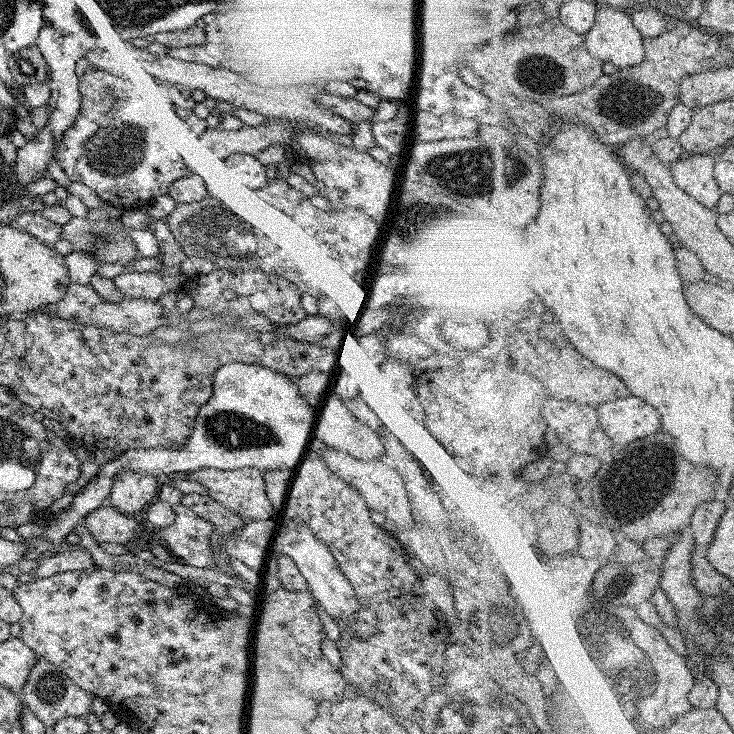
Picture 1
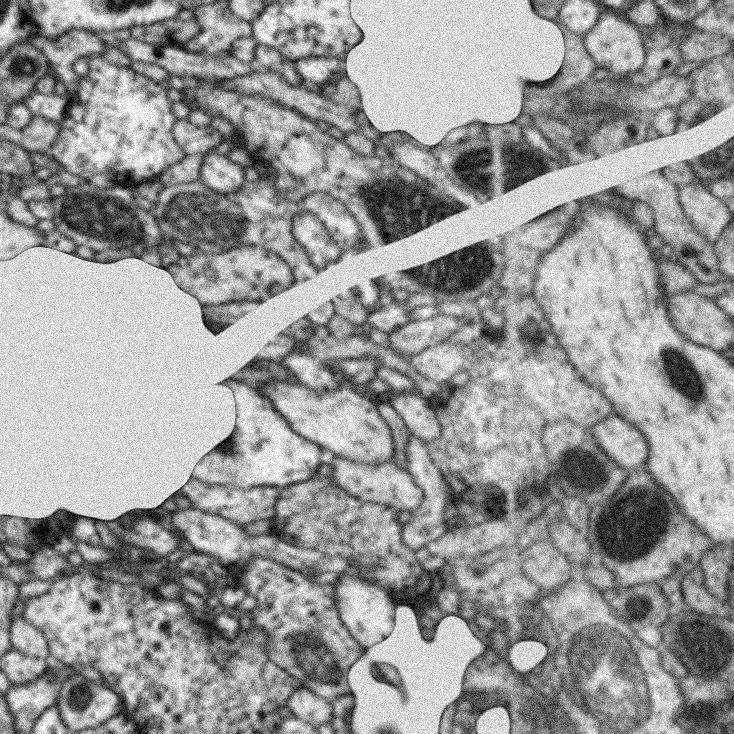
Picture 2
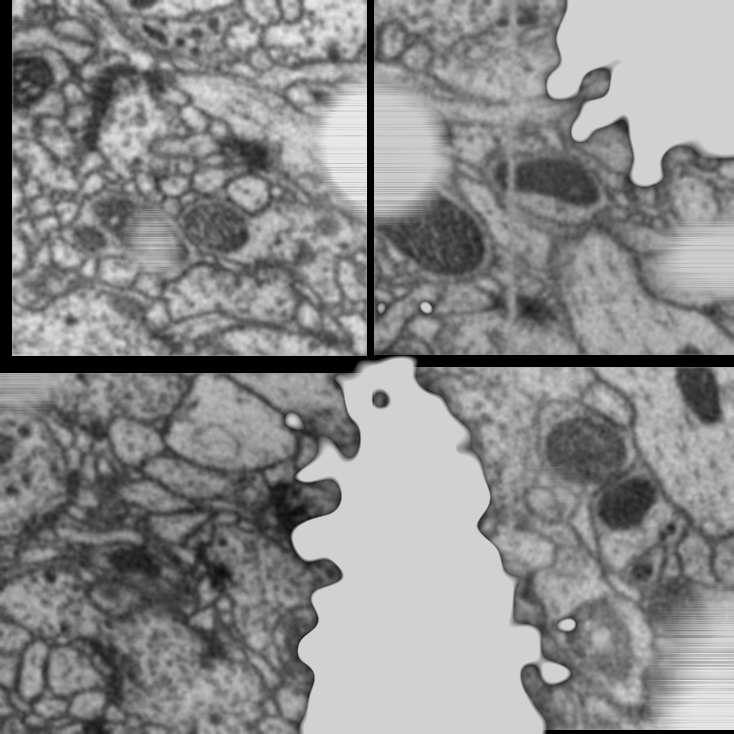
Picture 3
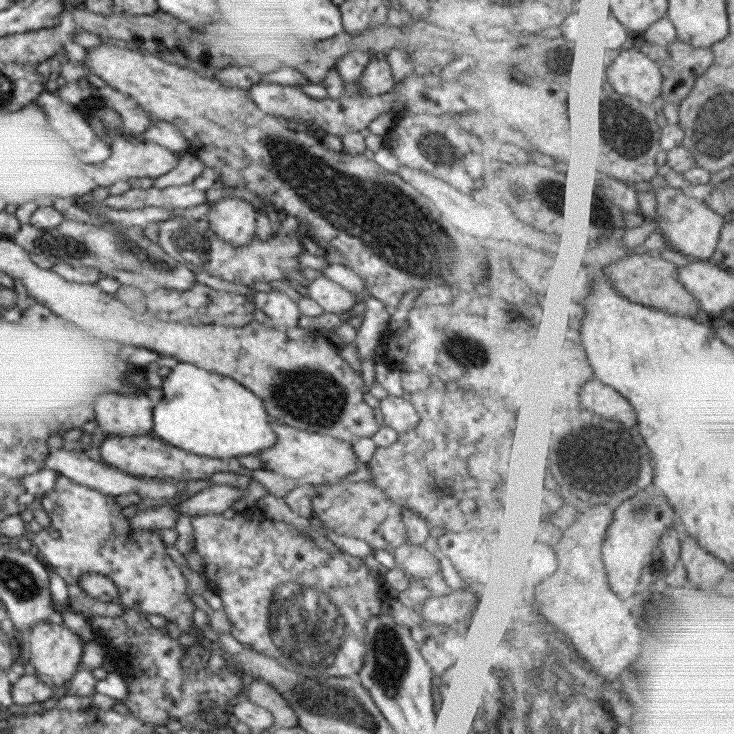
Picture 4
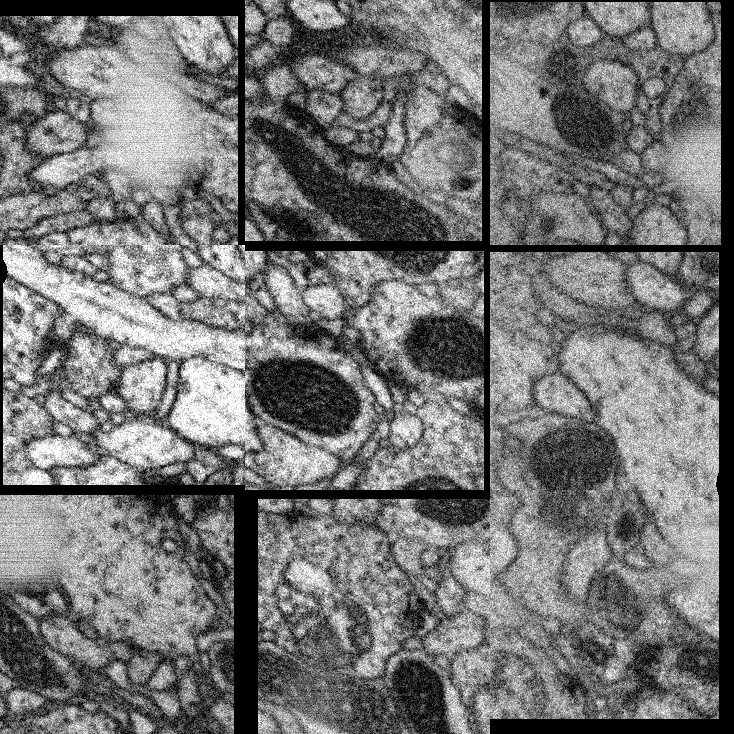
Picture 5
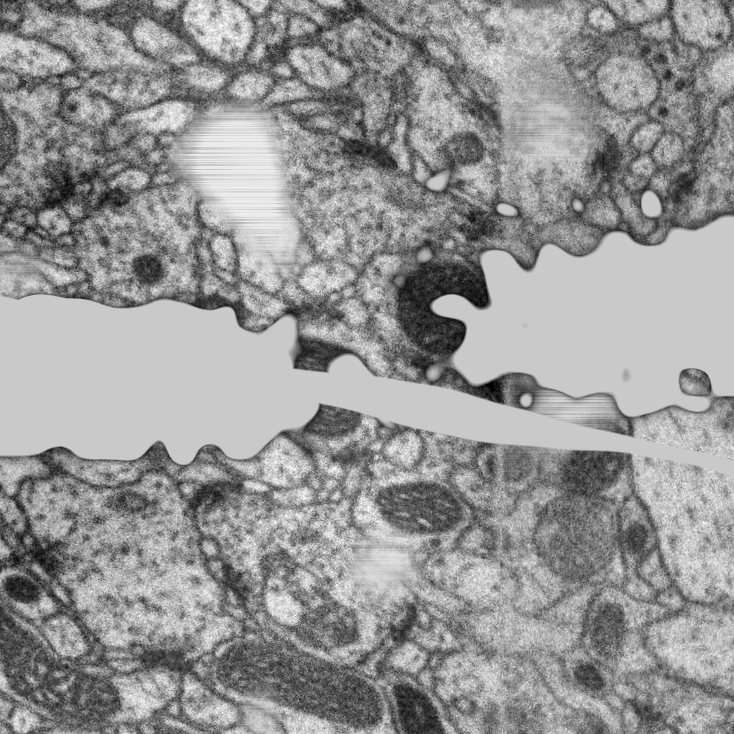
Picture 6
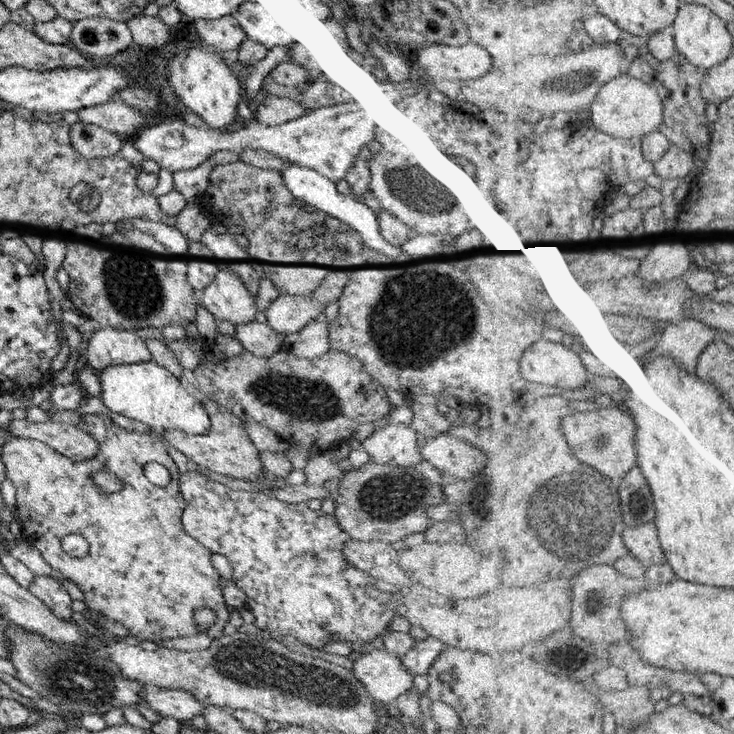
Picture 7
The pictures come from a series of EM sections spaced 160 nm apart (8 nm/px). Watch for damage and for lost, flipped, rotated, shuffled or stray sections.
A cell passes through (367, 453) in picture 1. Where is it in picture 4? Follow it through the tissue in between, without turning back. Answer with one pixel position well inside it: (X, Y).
(298, 375)

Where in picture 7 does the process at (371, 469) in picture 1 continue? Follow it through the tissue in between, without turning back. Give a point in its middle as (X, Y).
(226, 450)

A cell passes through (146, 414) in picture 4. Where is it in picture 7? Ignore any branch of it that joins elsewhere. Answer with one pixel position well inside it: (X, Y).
(109, 346)

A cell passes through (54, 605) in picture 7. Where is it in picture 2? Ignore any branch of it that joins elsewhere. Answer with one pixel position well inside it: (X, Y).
(82, 705)

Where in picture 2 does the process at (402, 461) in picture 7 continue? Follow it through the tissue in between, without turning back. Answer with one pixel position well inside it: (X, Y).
(421, 419)

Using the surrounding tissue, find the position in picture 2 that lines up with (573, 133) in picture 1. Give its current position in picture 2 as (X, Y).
(569, 128)

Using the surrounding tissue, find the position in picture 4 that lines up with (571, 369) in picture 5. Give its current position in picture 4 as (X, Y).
(602, 365)

